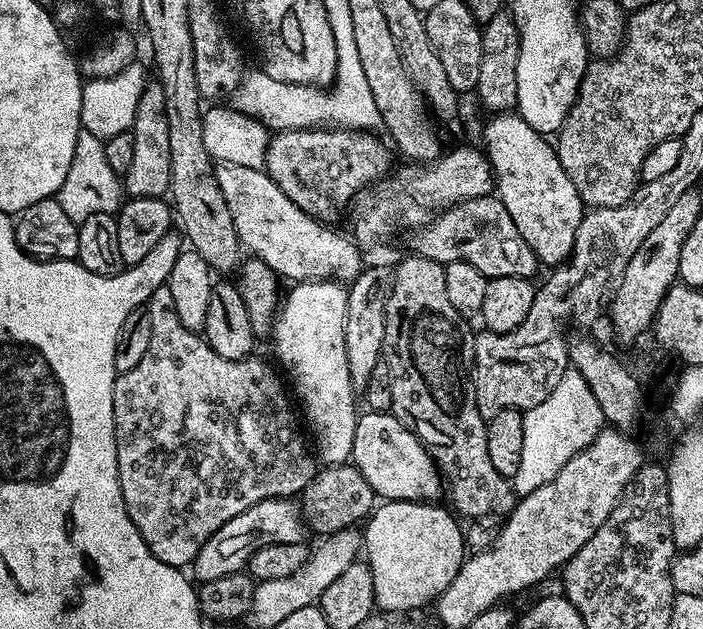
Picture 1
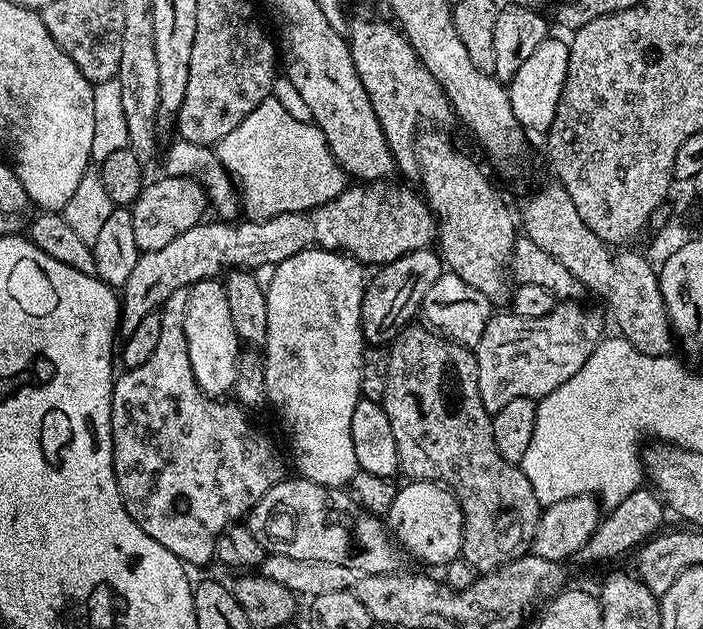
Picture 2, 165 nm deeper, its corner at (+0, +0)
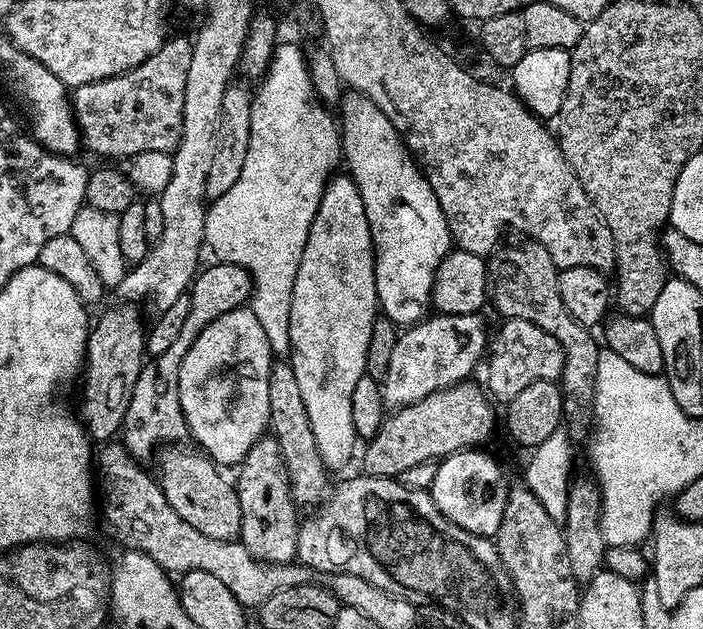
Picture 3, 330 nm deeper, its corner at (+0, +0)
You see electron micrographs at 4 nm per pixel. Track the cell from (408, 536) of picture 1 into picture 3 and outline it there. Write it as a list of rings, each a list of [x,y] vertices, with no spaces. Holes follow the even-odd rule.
[[[484,450],[455,452],[439,461],[439,465],[430,491],[432,500],[440,507],[442,514],[467,532],[495,534],[504,517],[508,500],[503,466]]]

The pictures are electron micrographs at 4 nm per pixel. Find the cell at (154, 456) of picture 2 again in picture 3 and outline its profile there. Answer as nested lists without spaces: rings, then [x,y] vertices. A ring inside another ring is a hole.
[[[212,262],[205,272],[203,269],[193,280],[187,293],[190,314],[186,314],[186,322],[178,338],[174,338],[174,343],[164,353],[151,357],[138,374],[138,382],[134,382],[134,394],[130,398],[122,429],[122,443],[135,460],[145,462],[151,458],[152,451],[154,456],[157,450],[165,446],[176,446],[184,442],[180,440],[189,439],[188,423],[178,398],[178,370],[182,370],[182,358],[186,358],[186,350],[194,346],[198,334],[202,334],[202,330],[206,330],[214,318],[222,318],[222,314],[230,310],[245,307],[251,295],[252,275],[237,264]]]

